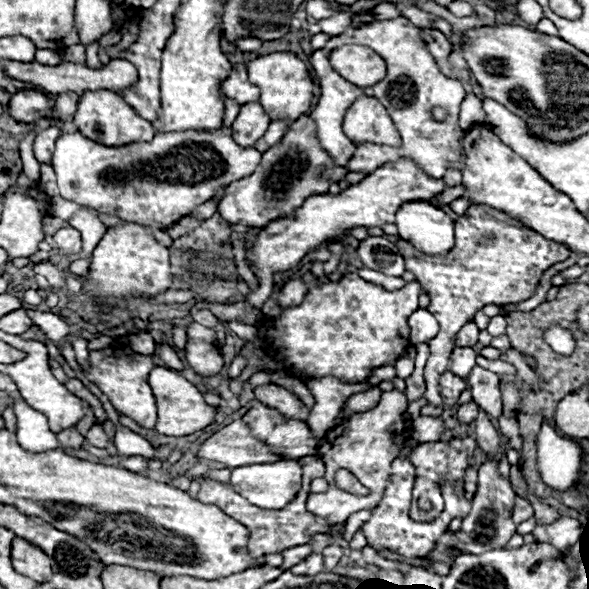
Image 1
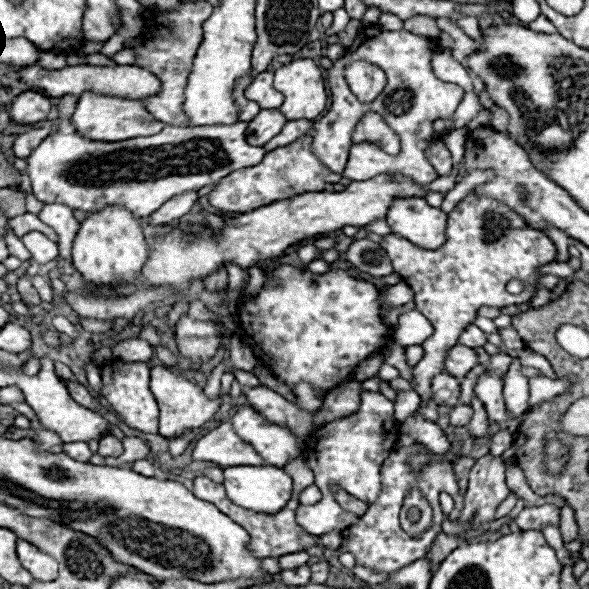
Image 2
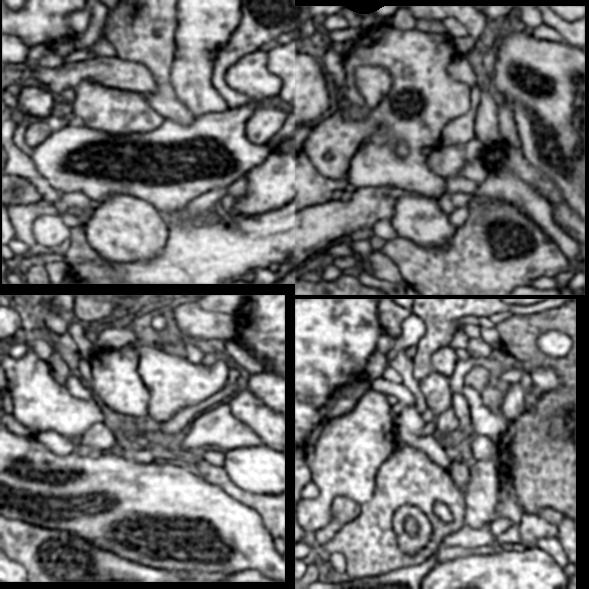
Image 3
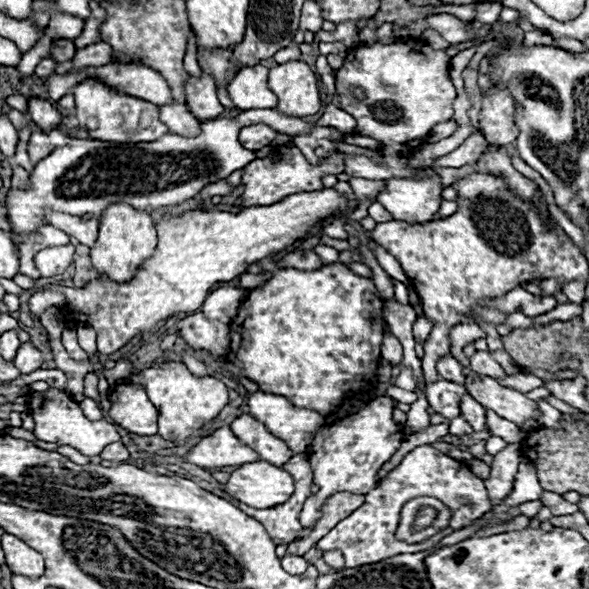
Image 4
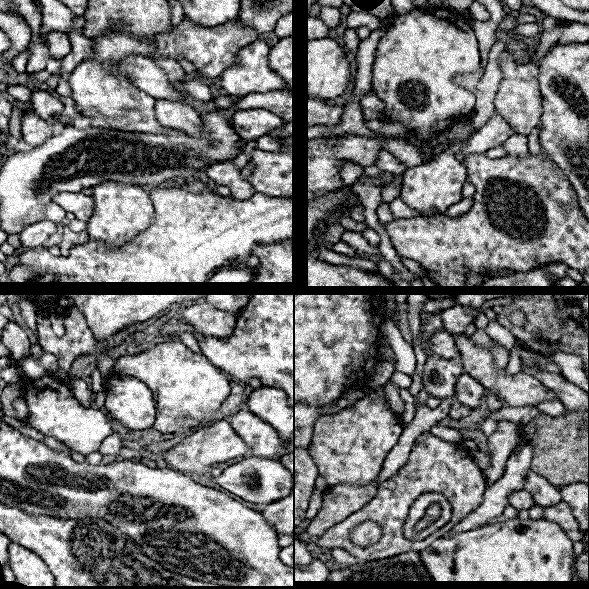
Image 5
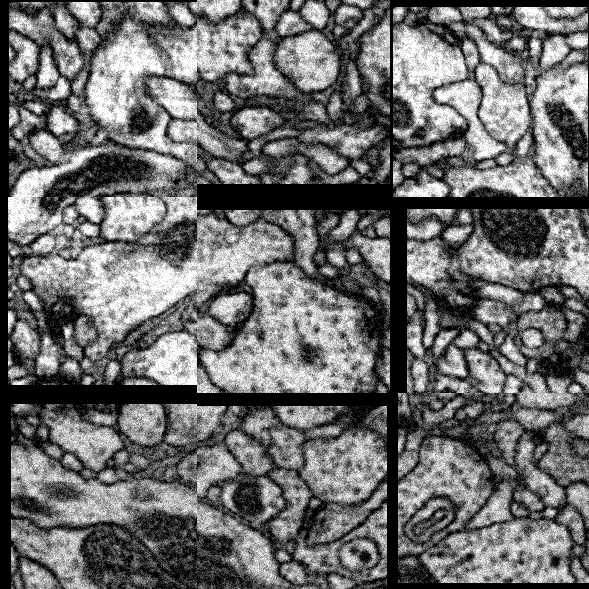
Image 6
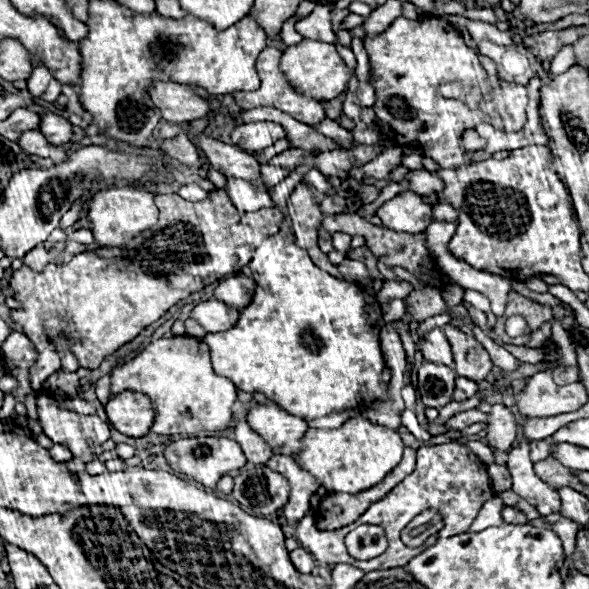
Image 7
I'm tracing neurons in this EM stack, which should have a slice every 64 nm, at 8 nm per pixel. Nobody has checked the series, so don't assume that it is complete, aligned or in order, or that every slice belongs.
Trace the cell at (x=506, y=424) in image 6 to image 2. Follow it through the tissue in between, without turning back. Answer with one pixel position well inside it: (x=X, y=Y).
(x=485, y=490)

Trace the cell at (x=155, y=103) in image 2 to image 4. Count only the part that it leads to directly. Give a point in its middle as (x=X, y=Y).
(x=149, y=30)

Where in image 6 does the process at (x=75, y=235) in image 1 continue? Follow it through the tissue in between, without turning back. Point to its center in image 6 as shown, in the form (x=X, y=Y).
(x=46, y=244)

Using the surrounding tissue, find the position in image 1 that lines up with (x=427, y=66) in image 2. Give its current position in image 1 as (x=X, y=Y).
(x=430, y=61)

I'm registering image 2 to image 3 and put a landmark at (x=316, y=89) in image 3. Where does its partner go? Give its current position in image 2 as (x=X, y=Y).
(x=318, y=90)

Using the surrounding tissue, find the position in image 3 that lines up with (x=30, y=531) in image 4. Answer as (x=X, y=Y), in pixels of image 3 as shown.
(x=13, y=542)

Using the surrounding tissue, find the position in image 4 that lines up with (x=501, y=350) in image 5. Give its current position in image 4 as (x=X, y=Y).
(x=502, y=373)

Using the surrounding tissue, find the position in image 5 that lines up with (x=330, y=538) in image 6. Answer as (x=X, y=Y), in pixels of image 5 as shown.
(x=336, y=518)

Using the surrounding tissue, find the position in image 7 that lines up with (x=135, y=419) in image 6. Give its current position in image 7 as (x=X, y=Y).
(x=124, y=408)

